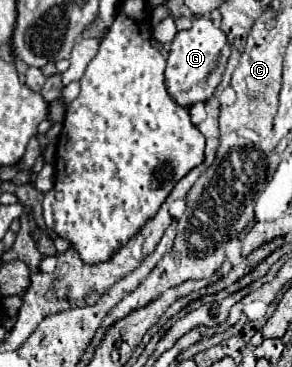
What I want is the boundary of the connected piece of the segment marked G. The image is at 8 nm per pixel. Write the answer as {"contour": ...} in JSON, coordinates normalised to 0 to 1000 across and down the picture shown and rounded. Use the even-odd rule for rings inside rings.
{"contour":[[[668,46],[661,74],[640,84],[613,84],[586,117],[586,144],[572,155],[572,188],[565,188],[565,237],[579,259],[613,286],[634,292],[654,292],[682,275],[709,275],[757,221],[777,161],[784,161],[784,123],[771,90],[743,79],[723,63],[723,52]]]}

